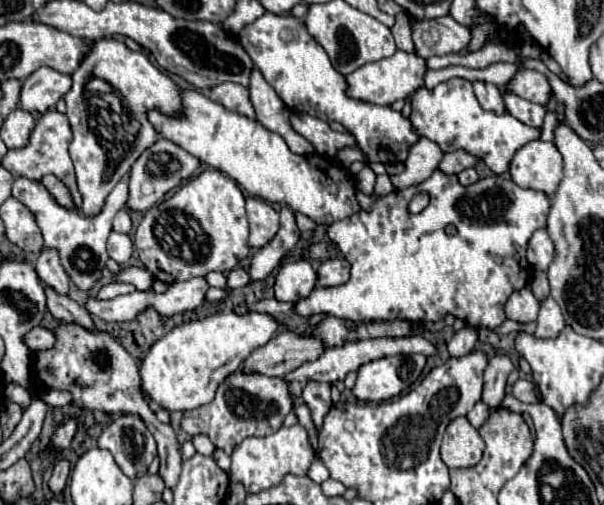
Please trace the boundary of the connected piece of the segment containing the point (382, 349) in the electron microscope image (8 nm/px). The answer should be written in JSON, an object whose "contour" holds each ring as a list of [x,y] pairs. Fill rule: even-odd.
{"contour":[[[421,335],[417,337],[399,337],[399,339],[391,339],[391,337],[381,337],[381,339],[367,339],[367,341],[355,341],[355,343],[345,343],[343,347],[333,347],[333,349],[325,349],[323,355],[319,359],[315,359],[313,363],[303,363],[301,367],[289,371],[289,375],[283,375],[283,381],[289,387],[291,397],[301,397],[303,389],[307,387],[309,381],[325,381],[325,383],[337,383],[343,381],[345,375],[349,371],[357,371],[363,363],[381,359],[381,357],[391,357],[397,353],[423,353],[423,355],[435,355],[435,347]]]}

